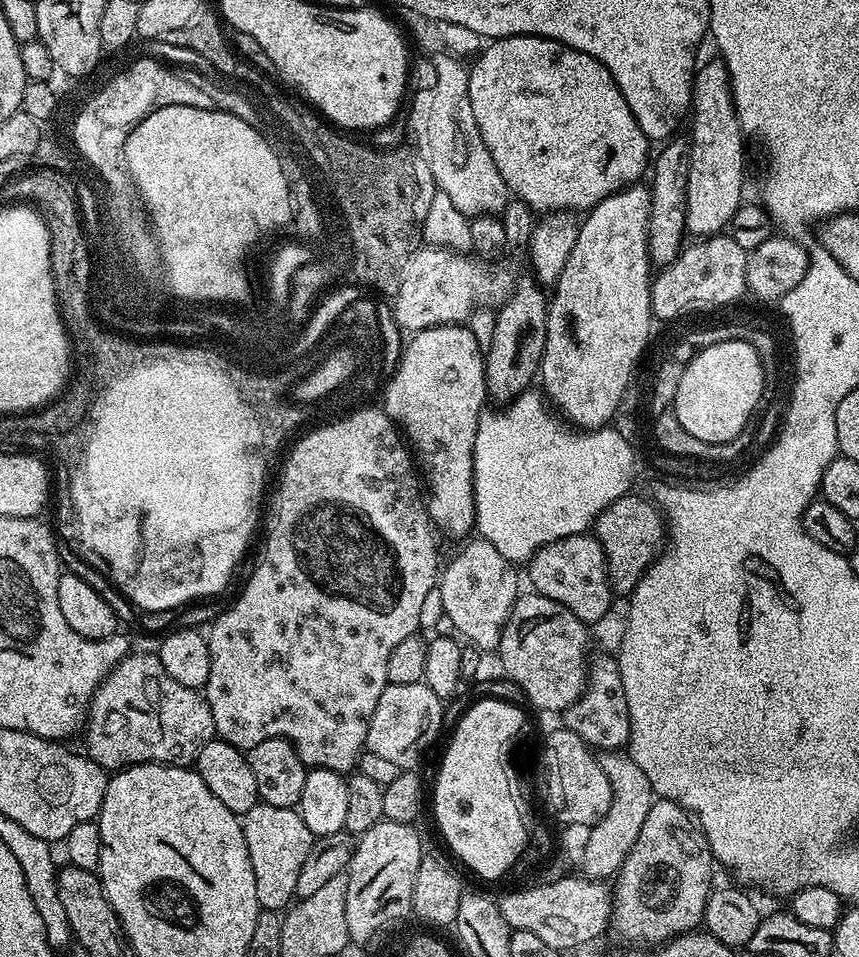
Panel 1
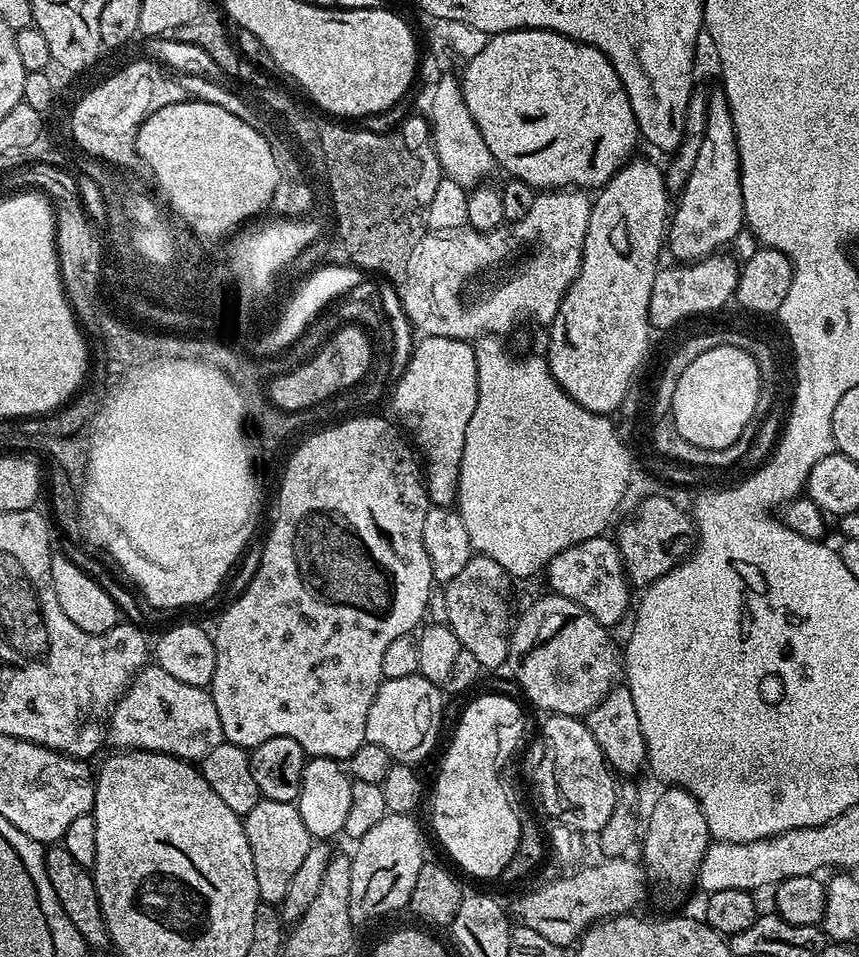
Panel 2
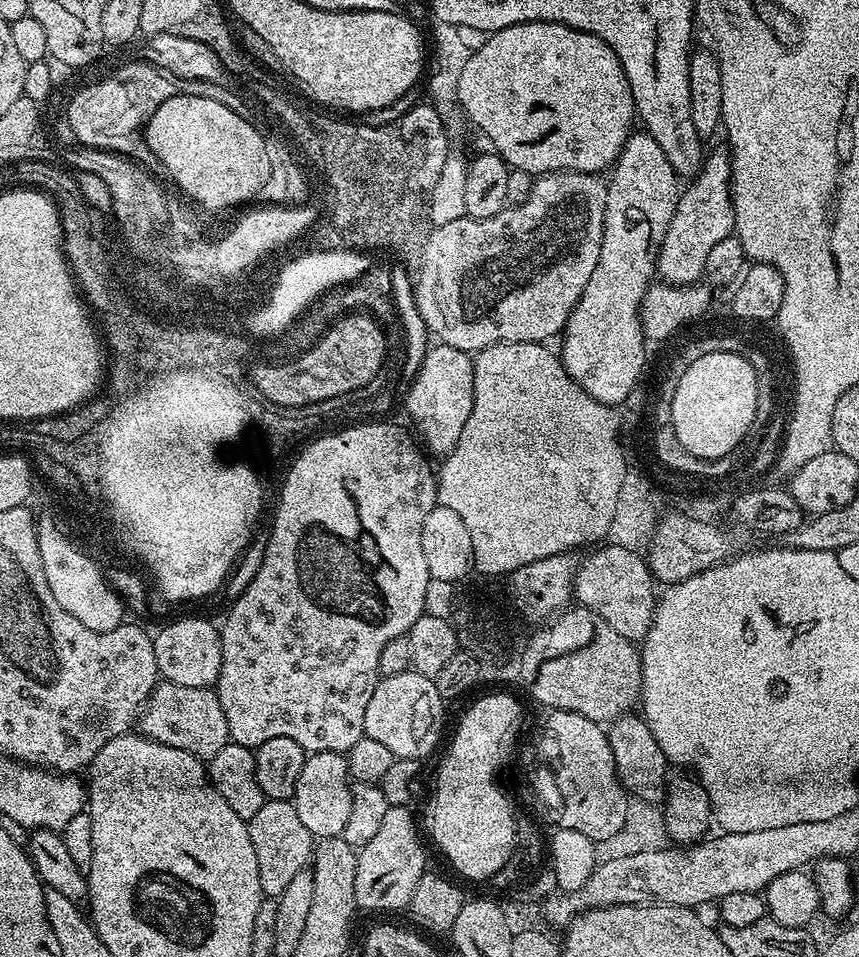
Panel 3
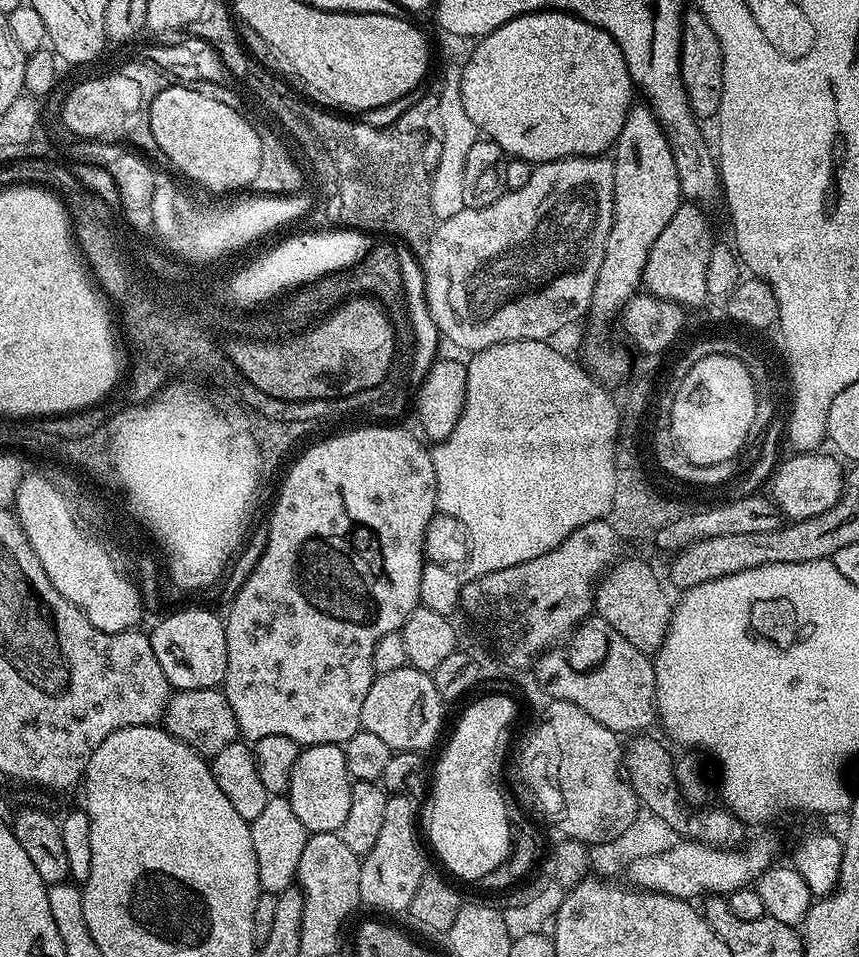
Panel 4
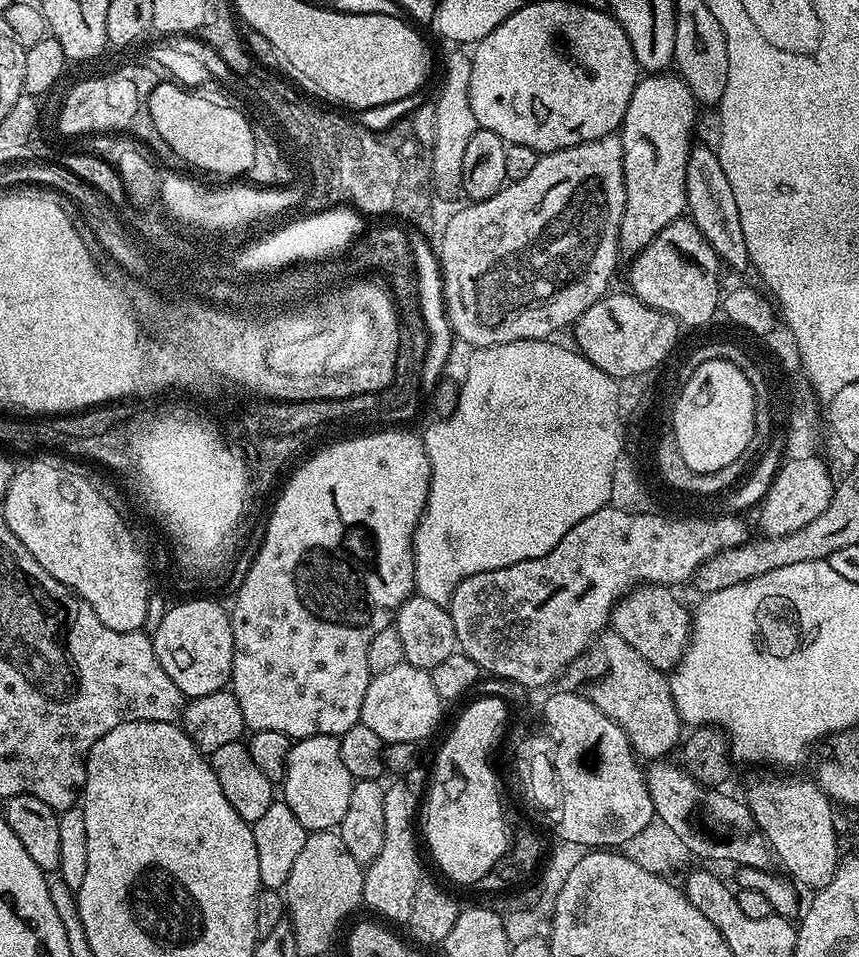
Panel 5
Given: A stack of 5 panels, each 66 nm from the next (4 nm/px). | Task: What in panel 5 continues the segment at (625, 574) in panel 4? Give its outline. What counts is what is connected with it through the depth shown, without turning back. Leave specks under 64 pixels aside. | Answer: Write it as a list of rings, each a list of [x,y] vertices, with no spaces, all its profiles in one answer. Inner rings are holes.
[[[645,584],[633,588],[627,596],[623,596],[610,617],[611,631],[617,632],[650,666],[658,671],[668,674],[675,668],[676,663],[684,657],[688,648],[688,641],[692,635],[692,618],[689,609],[684,609],[684,604],[675,596],[673,589],[658,584]]]

